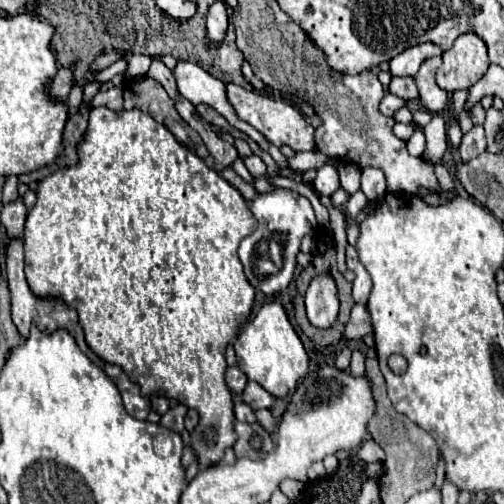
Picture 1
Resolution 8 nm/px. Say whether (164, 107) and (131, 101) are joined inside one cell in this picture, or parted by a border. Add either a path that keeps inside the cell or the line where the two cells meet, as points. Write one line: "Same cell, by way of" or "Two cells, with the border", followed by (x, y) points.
Same cell, by way of (162, 103)

